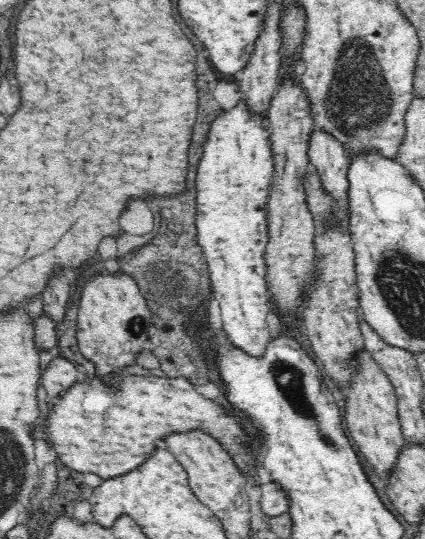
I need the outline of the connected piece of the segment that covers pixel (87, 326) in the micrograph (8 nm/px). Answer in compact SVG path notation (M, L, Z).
M96 274L91 276L82 288L80 303L77 312L77 343L79 351L86 360L91 360L98 368L98 374L104 376L106 380L112 376L127 374L127 365L136 364L135 356L143 349L142 344L149 339L149 328L153 318L148 310L147 299L140 294L138 283L131 275L120 274Z

